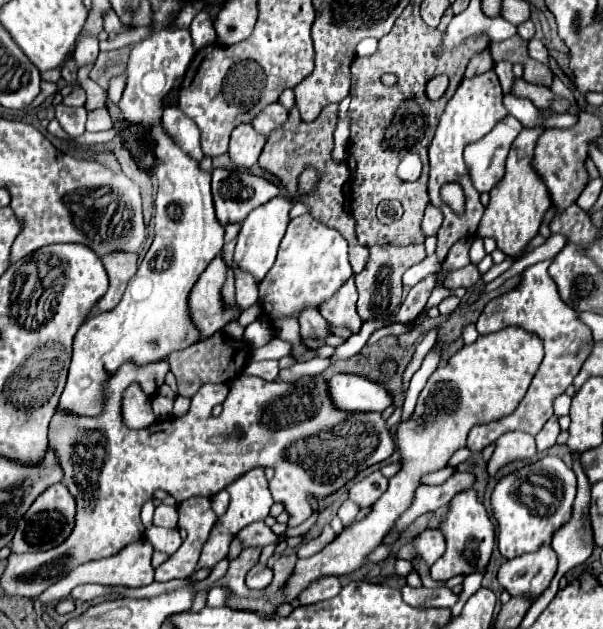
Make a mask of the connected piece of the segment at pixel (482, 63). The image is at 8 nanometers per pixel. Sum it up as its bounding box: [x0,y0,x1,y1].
[466,49,494,79]

